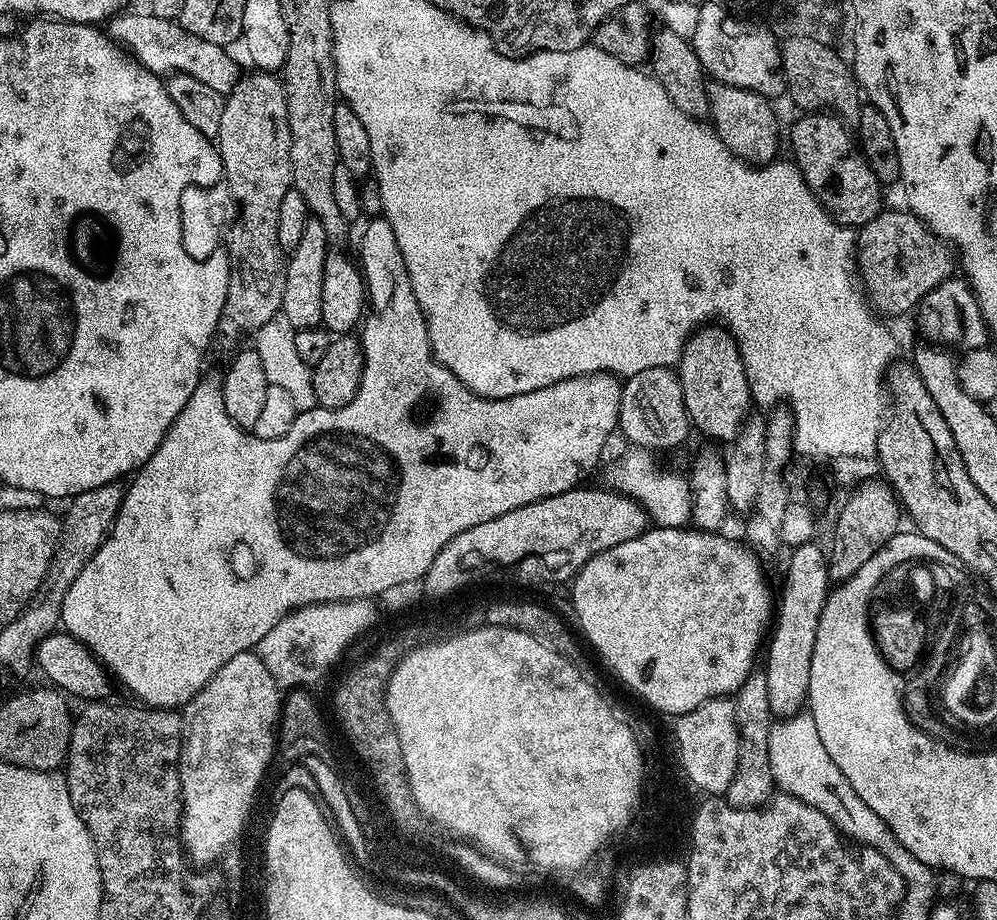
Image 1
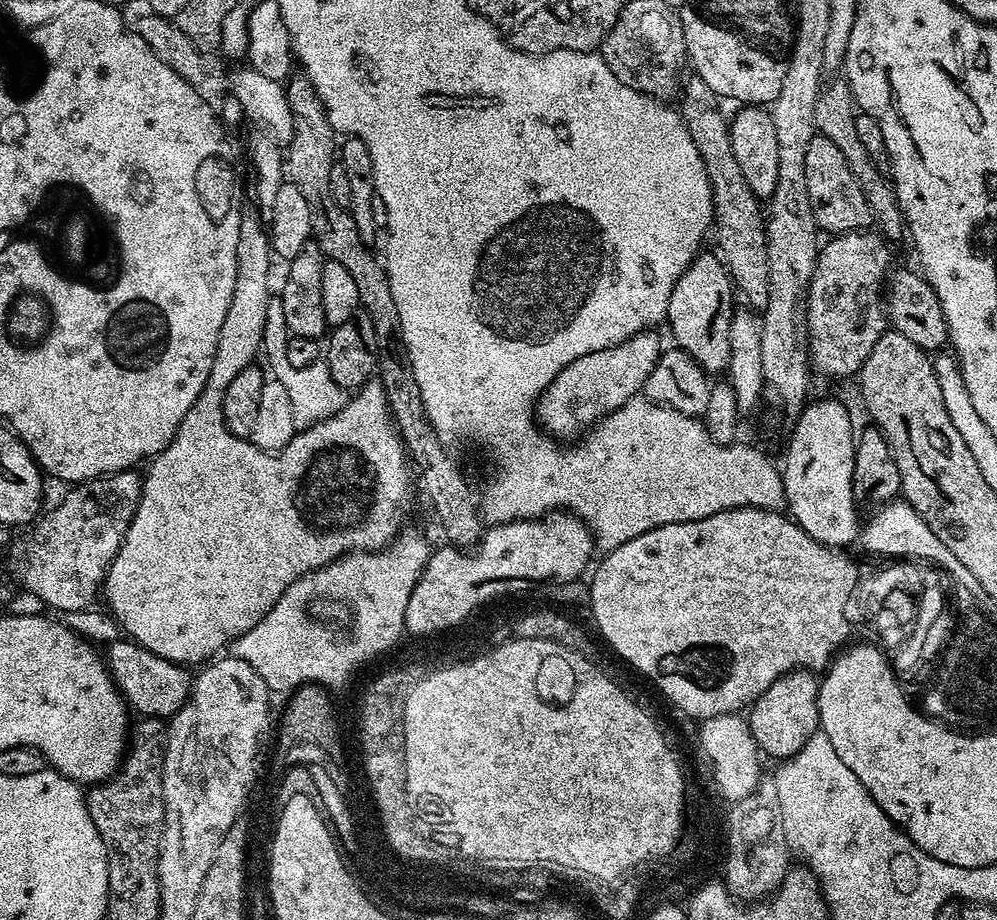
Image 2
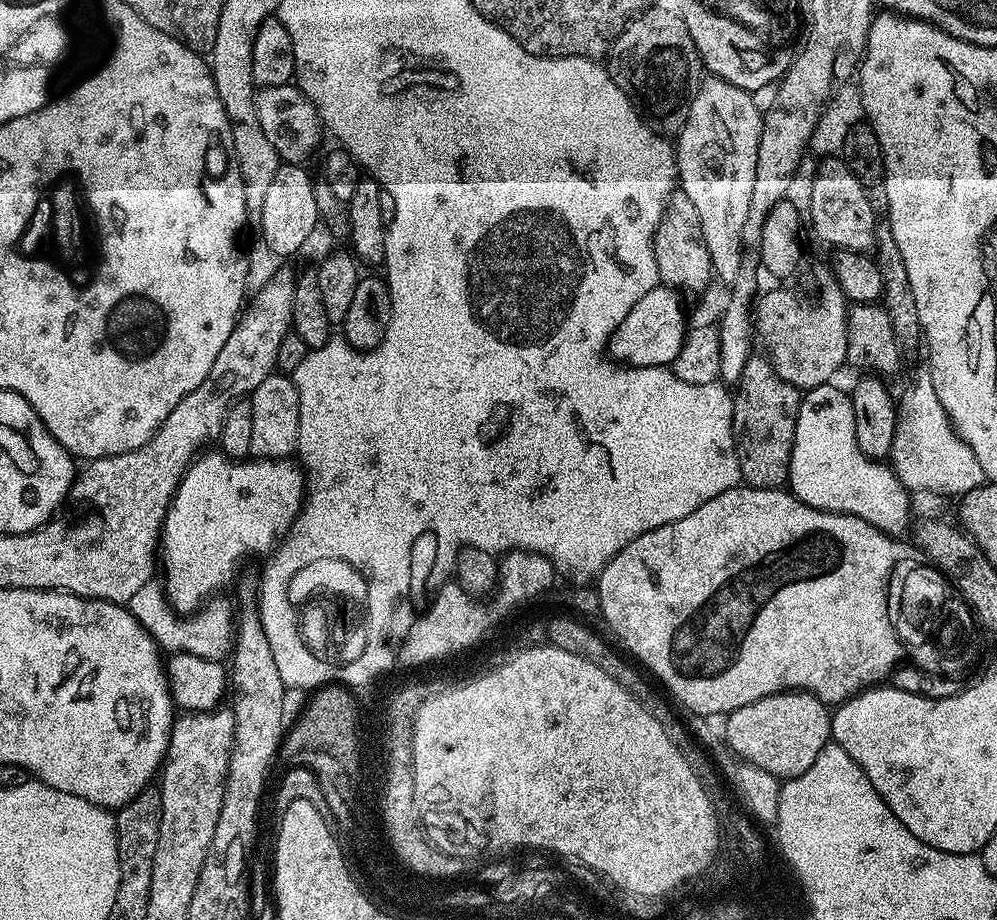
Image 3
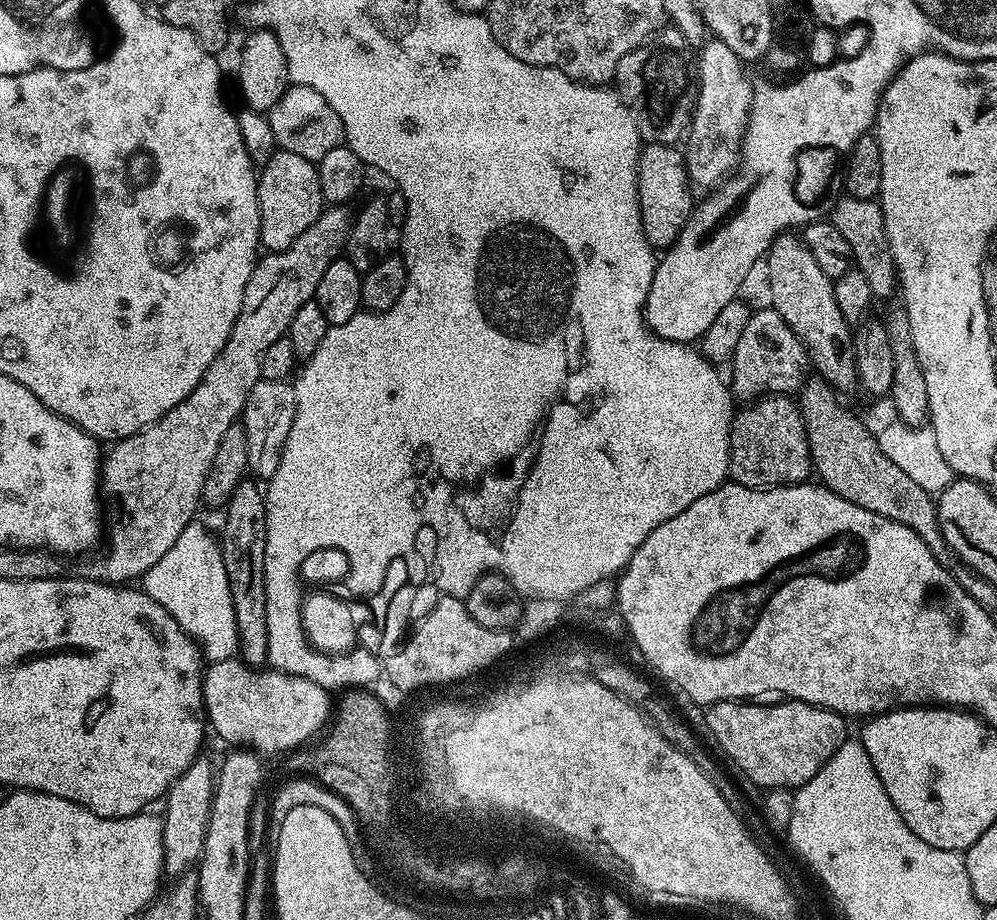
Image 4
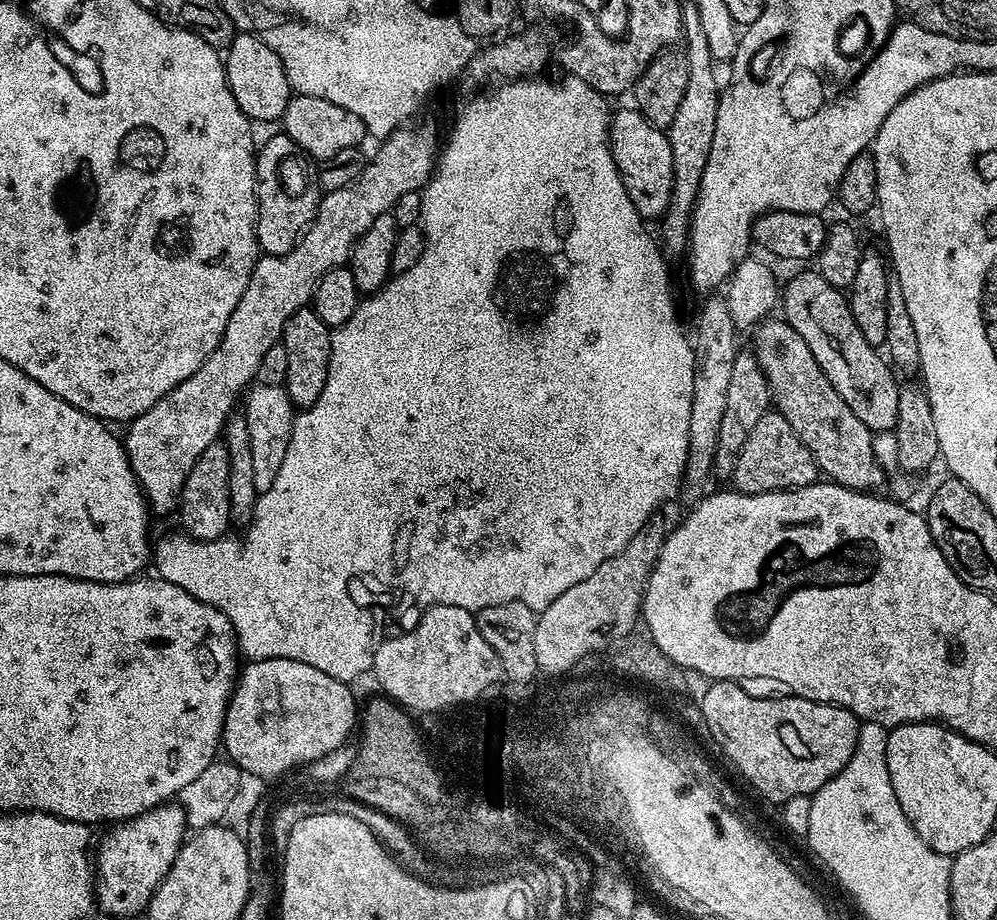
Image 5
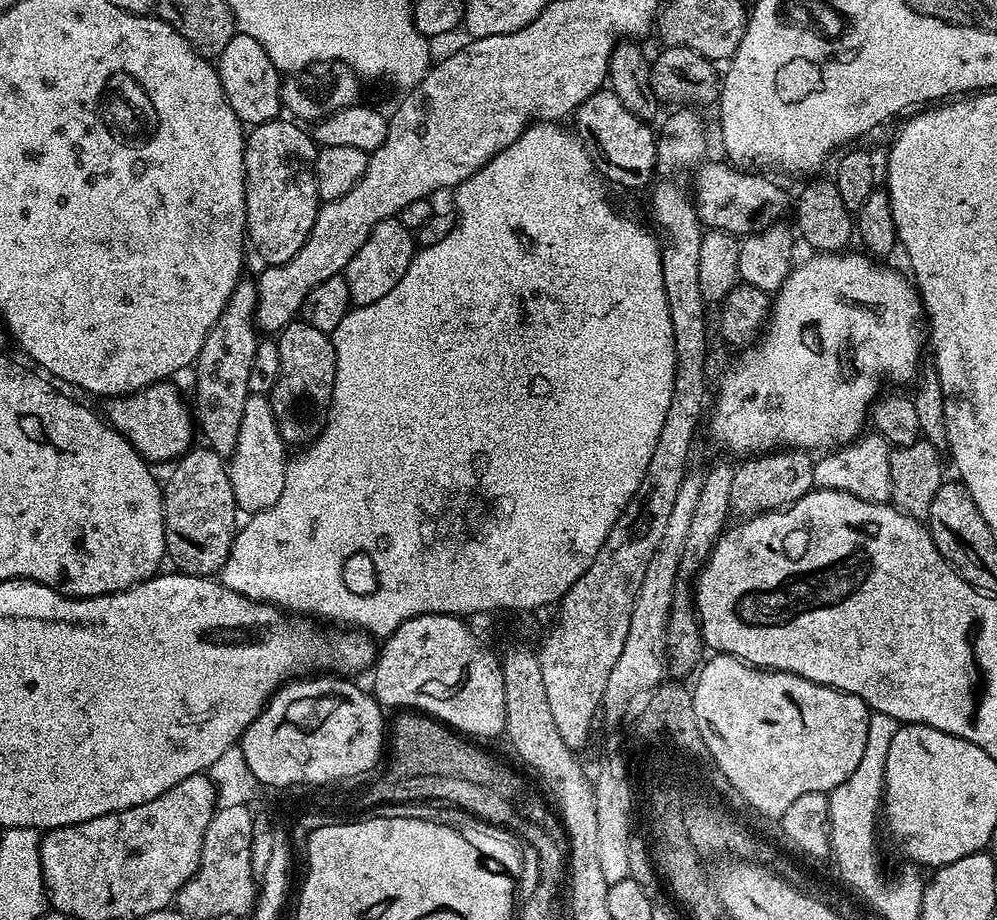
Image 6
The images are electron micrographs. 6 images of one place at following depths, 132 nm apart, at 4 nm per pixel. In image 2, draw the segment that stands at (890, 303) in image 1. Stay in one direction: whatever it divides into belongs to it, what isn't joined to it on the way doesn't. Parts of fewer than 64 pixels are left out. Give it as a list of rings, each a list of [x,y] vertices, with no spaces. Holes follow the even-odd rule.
[[[857,230],[841,232],[828,238],[819,245],[816,265],[812,277],[808,279],[806,289],[806,306],[808,313],[803,313],[802,320],[808,323],[808,340],[806,336],[806,355],[811,367],[824,376],[852,376],[859,373],[866,362],[874,342],[886,330],[886,308],[882,303],[882,285],[889,275],[888,263],[892,260],[889,241],[875,230]]]

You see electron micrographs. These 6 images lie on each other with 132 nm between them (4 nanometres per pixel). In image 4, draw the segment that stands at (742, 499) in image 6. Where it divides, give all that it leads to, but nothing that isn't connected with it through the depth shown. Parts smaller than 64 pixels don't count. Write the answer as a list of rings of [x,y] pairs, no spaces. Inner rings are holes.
[[[769,394],[741,408],[744,409],[741,412],[739,409],[732,417],[732,433],[728,435],[728,471],[731,479],[747,488],[763,489],[805,483],[813,471],[812,455],[797,401],[784,394]]]

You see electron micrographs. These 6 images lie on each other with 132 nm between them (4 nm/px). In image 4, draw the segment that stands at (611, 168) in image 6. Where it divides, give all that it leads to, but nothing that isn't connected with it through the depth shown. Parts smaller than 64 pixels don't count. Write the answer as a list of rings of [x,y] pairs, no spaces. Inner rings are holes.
[[[644,144],[636,166],[636,189],[640,199],[642,230],[648,243],[656,250],[667,250],[678,238],[682,226],[694,207],[694,199],[688,193],[690,181],[684,164],[684,153],[670,144]]]

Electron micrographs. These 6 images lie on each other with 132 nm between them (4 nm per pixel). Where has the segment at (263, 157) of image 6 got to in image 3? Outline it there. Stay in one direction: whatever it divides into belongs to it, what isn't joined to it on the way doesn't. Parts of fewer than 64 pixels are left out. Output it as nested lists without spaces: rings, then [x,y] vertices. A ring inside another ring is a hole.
[[[281,163],[278,174],[270,182],[265,201],[262,202],[262,218],[258,225],[264,244],[276,256],[292,256],[312,236],[316,224],[321,223],[318,202],[314,198],[316,184],[307,167]]]

